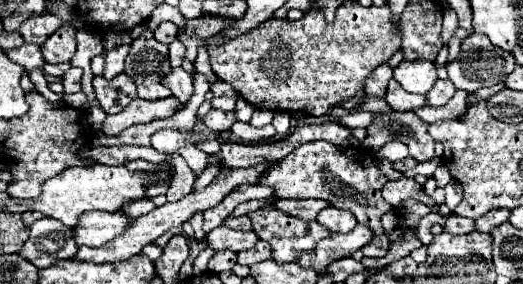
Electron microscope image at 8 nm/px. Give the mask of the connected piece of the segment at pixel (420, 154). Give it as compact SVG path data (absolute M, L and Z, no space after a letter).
M393 109L389 113L375 113L373 123L367 127L363 145L377 151L377 147L393 139L403 141L409 147L409 155L419 163L435 157L435 141L429 135L429 123L419 119L415 113L401 113Z

